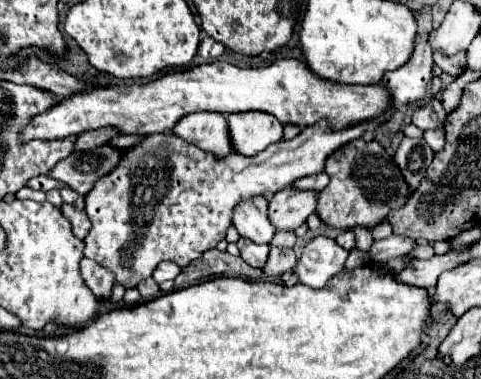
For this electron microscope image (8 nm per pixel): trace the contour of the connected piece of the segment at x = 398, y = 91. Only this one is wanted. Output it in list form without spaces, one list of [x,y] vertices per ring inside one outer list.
[[[416,38],[410,62],[394,72],[386,72],[382,78],[382,84],[392,92],[392,110],[402,104],[416,104],[424,98],[426,86],[432,80],[432,66],[434,62],[428,38]]]

